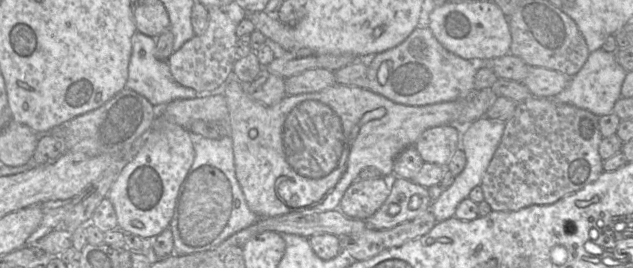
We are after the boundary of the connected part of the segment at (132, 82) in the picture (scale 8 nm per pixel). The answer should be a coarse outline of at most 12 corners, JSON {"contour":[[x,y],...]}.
{"contour":[[136,32],[126,88],[159,110],[196,91],[180,85],[156,38]]}

